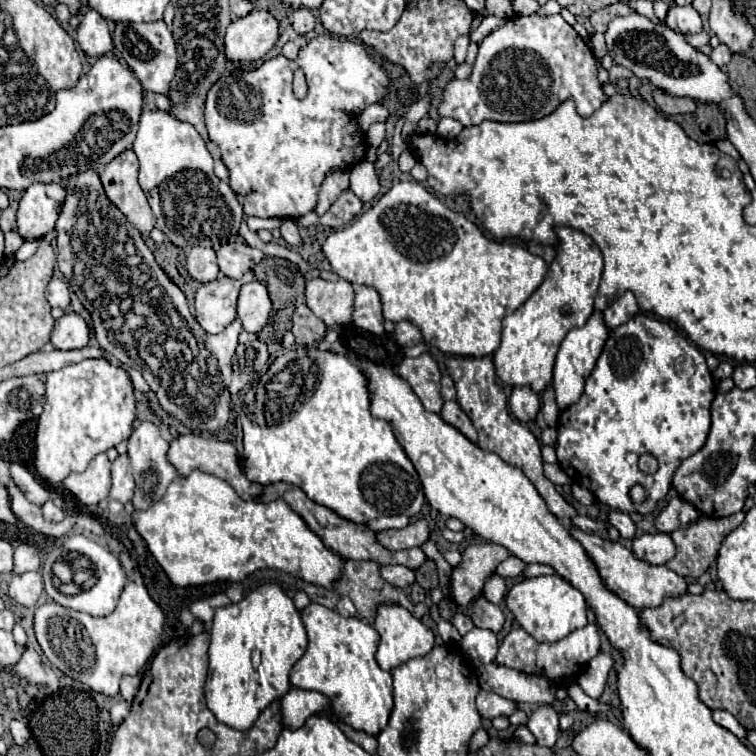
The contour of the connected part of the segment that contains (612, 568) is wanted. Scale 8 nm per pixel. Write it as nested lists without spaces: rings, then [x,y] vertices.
[[[570,525],[568,531],[584,547],[586,555],[590,557],[590,561],[598,569],[598,573],[602,577],[602,583],[612,593],[616,593],[620,599],[630,603],[632,607],[636,607],[636,609],[658,607],[662,603],[662,599],[666,599],[670,595],[680,595],[680,593],[686,591],[686,581],[680,575],[676,575],[674,571],[670,571],[666,565],[650,565],[644,559],[638,559],[622,543],[602,539],[602,537],[594,535],[594,533],[586,533],[586,531],[582,531],[574,525]]]

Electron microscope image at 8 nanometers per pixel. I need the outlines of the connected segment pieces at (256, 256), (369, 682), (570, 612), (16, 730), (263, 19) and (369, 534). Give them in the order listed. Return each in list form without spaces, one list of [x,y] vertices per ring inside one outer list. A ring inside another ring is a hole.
[[[226,243],[218,251],[218,267],[226,277],[240,279],[262,257],[264,257],[262,251],[252,249],[246,243]]]
[[[310,603],[302,611],[302,621],[308,633],[306,653],[290,671],[290,683],[296,689],[318,691],[330,701],[330,709],[354,731],[378,735],[392,711],[392,675],[382,671],[374,659],[380,635],[360,617],[342,617],[336,611]]]
[[[538,575],[514,583],[506,593],[506,607],[522,629],[542,643],[556,643],[588,623],[584,595],[560,575]]]
[[[12,721],[10,723],[10,733],[16,745],[26,745],[26,741],[30,739],[30,727],[22,721]]]
[[[252,11],[226,29],[226,59],[232,63],[254,63],[262,59],[278,39],[278,21],[268,11]]]
[[[274,483],[274,485],[266,485],[264,493],[258,497],[260,501],[274,501],[274,499],[284,499],[304,521],[306,525],[324,541],[324,545],[332,551],[336,551],[338,555],[342,555],[344,559],[354,559],[354,561],[378,561],[380,565],[404,565],[410,569],[418,569],[424,561],[426,555],[420,547],[412,547],[412,549],[404,549],[404,551],[388,551],[386,547],[382,547],[376,541],[376,531],[372,531],[368,525],[358,525],[352,523],[348,519],[342,519],[340,515],[336,515],[334,511],[330,511],[324,505],[314,503],[312,499],[308,499],[308,495],[290,483]]]

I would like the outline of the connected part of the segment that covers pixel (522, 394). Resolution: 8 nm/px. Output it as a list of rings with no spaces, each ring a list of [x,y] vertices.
[[[514,387],[512,395],[508,399],[508,407],[510,407],[510,413],[518,421],[528,423],[528,421],[536,419],[538,411],[540,411],[540,399],[530,387]]]

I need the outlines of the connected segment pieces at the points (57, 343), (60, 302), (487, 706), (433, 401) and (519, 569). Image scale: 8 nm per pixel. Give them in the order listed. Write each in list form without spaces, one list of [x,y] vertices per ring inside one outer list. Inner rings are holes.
[[[78,313],[62,315],[56,319],[56,325],[52,329],[52,345],[54,349],[82,349],[88,345],[88,325]]]
[[[52,277],[52,281],[46,287],[46,299],[52,307],[60,307],[60,309],[68,309],[70,305],[70,291],[68,291],[68,283],[64,279]]]
[[[480,691],[478,697],[476,697],[476,707],[478,707],[482,717],[494,719],[494,717],[500,717],[500,715],[504,715],[504,717],[512,715],[518,709],[518,703],[510,701],[506,697],[500,697],[494,691]]]
[[[430,353],[406,357],[398,367],[398,375],[412,385],[414,393],[428,411],[442,411],[444,399],[440,395],[440,365]]]
[[[510,555],[508,559],[504,559],[498,567],[496,567],[496,575],[500,575],[500,577],[518,577],[518,575],[522,575],[524,573],[524,569],[526,569],[526,563],[522,561],[522,559],[518,559],[518,557],[514,557],[514,555]]]

